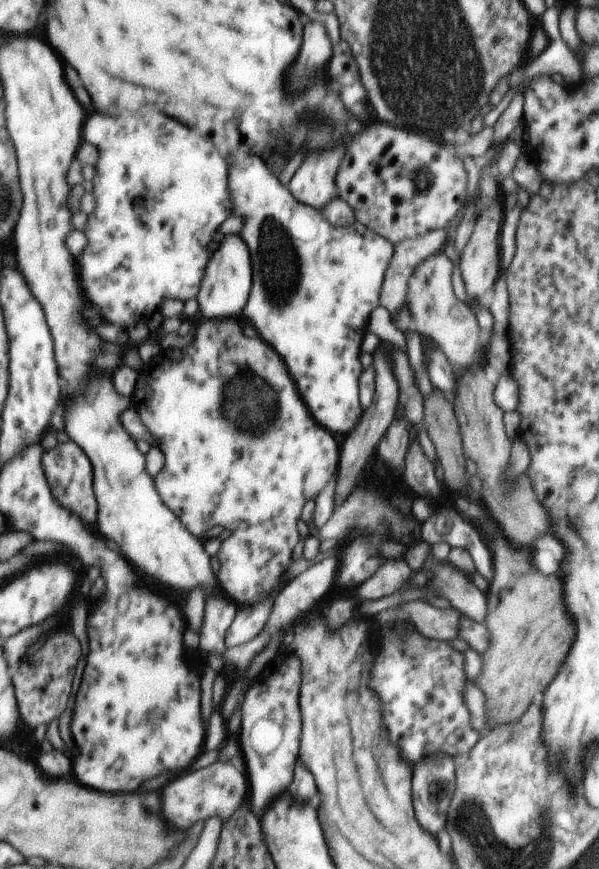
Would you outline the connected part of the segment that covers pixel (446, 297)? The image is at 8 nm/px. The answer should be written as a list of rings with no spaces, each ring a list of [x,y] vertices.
[[[444,251],[425,258],[408,277],[406,287],[407,309],[415,322],[415,330],[422,337],[432,339],[442,349],[454,368],[470,368],[474,361],[484,361],[484,349],[480,348],[479,322],[473,311],[458,300],[452,289],[453,262]]]

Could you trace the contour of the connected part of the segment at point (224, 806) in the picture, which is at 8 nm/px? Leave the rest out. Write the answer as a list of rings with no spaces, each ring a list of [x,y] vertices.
[[[232,762],[232,764],[212,764],[208,768],[202,768],[200,772],[194,772],[186,778],[176,780],[170,784],[164,792],[164,818],[168,820],[170,826],[178,830],[190,830],[194,822],[208,820],[212,816],[222,816],[232,818],[234,810],[246,800],[248,792],[248,780],[246,774]]]

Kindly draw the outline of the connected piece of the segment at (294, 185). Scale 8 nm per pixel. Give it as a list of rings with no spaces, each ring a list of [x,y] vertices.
[[[346,145],[312,151],[294,175],[288,186],[289,189],[301,201],[314,205],[317,209],[325,209],[334,199],[341,197],[337,185],[337,176],[345,156]]]

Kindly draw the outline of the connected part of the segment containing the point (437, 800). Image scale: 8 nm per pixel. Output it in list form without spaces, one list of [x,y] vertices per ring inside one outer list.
[[[436,754],[426,756],[426,760],[420,760],[414,766],[414,800],[418,800],[418,820],[438,836],[438,830],[444,826],[446,808],[450,804],[450,798],[454,794],[454,764],[450,756]]]

